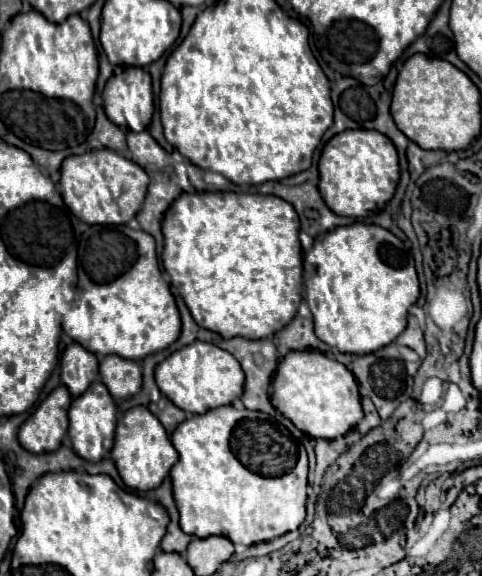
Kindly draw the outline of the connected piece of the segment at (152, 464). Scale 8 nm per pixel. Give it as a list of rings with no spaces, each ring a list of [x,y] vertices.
[[[136,406],[124,414],[124,418],[118,422],[114,448],[112,448],[112,460],[118,468],[118,474],[122,482],[138,492],[154,490],[162,484],[162,480],[168,476],[170,468],[178,460],[178,452],[174,452],[174,446],[170,444],[170,438],[160,424],[160,420],[146,408]]]

